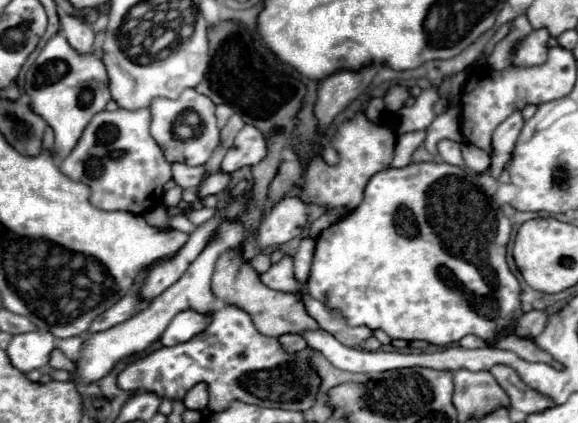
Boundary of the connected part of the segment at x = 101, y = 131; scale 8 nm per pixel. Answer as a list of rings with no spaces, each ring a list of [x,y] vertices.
[[[102,110],[80,136],[72,154],[60,162],[60,170],[90,188],[90,202],[100,210],[126,210],[144,214],[160,204],[164,184],[172,178],[170,162],[150,136],[150,110]]]

